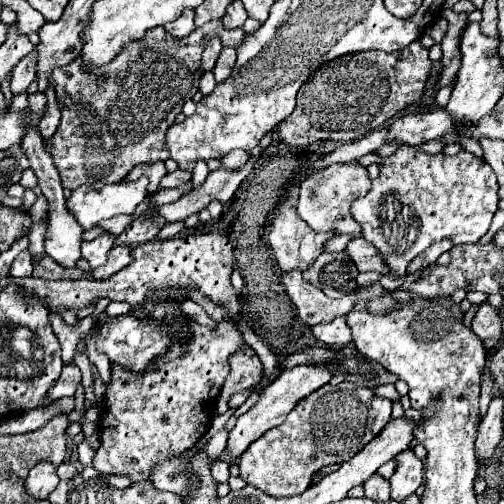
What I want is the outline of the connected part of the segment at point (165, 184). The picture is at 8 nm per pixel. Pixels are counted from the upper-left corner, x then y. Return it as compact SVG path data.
M176 170L172 174L166 174L160 182L160 188L174 188L174 186L180 186L184 182L188 182L192 178L192 172L184 172L184 170Z

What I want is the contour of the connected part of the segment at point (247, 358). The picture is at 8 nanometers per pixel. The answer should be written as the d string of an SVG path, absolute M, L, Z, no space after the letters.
M244 348L242 352L236 352L230 356L230 376L218 396L218 404L216 404L216 414L224 414L228 412L228 400L232 394L242 392L246 388L254 388L260 378L262 378L262 362L258 358L258 354L252 348Z

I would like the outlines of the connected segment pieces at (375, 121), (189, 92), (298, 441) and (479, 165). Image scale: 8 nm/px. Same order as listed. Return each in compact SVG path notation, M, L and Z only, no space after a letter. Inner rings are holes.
M414 40L404 50L398 52L378 52L378 50L366 50L358 54L346 54L338 60L322 64L298 90L298 106L294 112L278 126L278 138L292 146L306 146L314 144L318 140L356 140L368 134L370 130L376 130L388 122L394 114L398 114L404 106L418 102L428 74L430 74L432 60L428 58L428 50Z
M212 20L178 40L158 26L150 28L142 40L128 44L114 62L100 70L80 70L82 64L78 58L64 68L54 68L50 84L56 88L58 102L64 100L64 94L70 94L73 99L73 104L62 110L54 136L44 140L60 172L62 188L102 188L124 180L138 164L152 164L170 156L164 148L164 134L174 124L176 114L182 112L184 102L198 90L202 76L200 54L210 36L224 38L223 46L233 47L242 44L246 32L244 28L226 30L221 20ZM102 78L106 78L104 84Z
M352 382L322 386L302 398L286 420L268 430L240 458L240 476L270 496L302 494L312 476L330 464L342 464L362 450L388 424L392 402L376 398L372 388L360 388Z
M400 146L380 164L380 176L372 180L370 192L352 202L352 216L362 226L362 236L374 248L378 248L390 272L404 276L410 260L438 240L448 238L454 242L454 246L478 242L490 228L492 216L498 210L498 200L498 182L484 158L478 158L470 152L460 152L456 156L430 156L414 146Z

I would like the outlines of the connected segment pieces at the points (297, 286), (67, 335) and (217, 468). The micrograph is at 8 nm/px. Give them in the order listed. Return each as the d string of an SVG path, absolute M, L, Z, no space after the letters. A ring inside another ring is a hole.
M292 270L288 274L282 274L282 284L286 288L286 294L298 308L298 316L308 326L330 322L338 316L346 316L350 310L354 310L356 298L340 298L332 300L324 292L318 292L318 288L310 286L302 278L300 270Z
M102 298L98 301L95 312L81 320L77 326L72 327L64 322L61 316L54 313L54 332L61 345L61 358L63 365L74 360L74 354L77 344L83 340L90 330L97 324L98 315L103 312L111 302L108 298Z
M216 460L214 464L212 464L212 478L216 480L216 482L228 482L228 478L230 478L230 464L228 462L224 462L224 460Z

